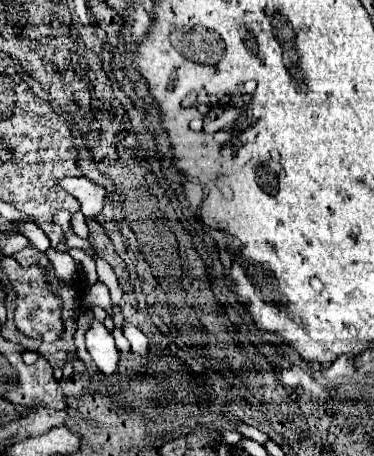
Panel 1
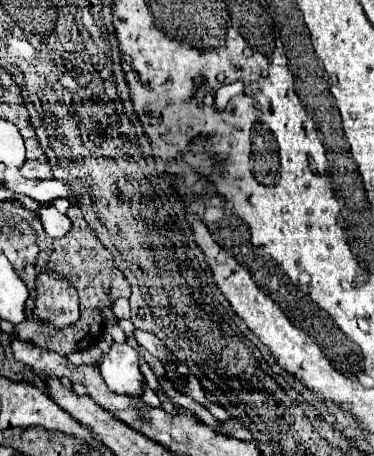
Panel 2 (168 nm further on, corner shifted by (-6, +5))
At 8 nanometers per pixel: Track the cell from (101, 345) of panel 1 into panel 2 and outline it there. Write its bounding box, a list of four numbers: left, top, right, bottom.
[101,343,141,397]

